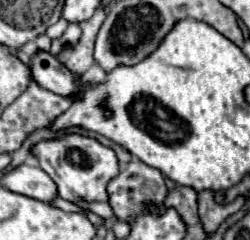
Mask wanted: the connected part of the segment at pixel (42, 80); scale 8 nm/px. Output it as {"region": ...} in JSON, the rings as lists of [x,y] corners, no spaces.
{"region":[[[36,51],[30,57],[30,75],[40,87],[58,95],[70,95],[78,83],[78,77],[48,51]]]}

